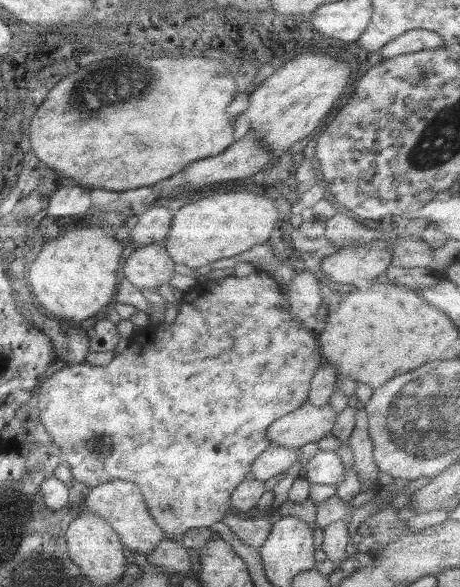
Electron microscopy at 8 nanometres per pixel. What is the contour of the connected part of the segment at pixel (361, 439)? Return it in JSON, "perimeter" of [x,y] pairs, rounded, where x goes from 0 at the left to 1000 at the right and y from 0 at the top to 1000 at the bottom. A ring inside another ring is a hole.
{"perimeter":[[[776,688],[770,700],[772,722],[757,746],[757,763],[767,777],[765,801],[789,818],[817,818],[822,797],[809,782],[809,756],[796,731],[791,692]]]}

